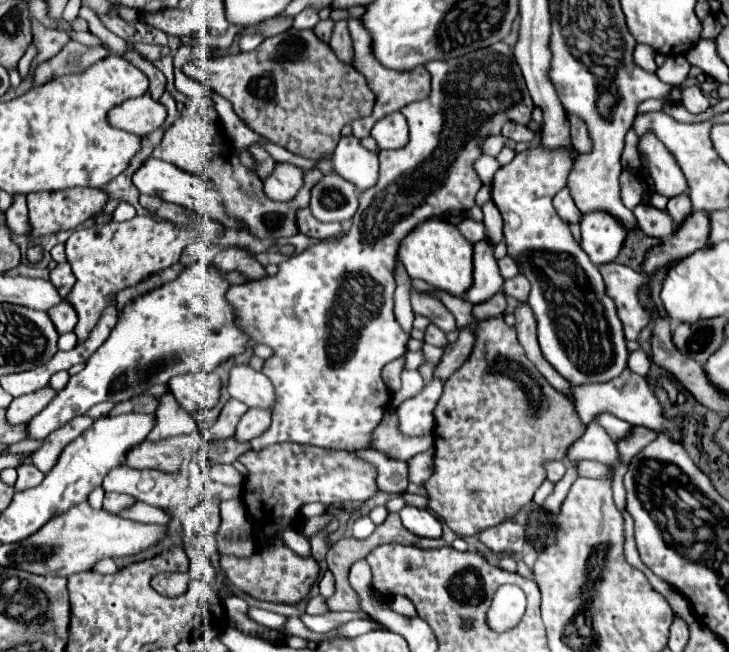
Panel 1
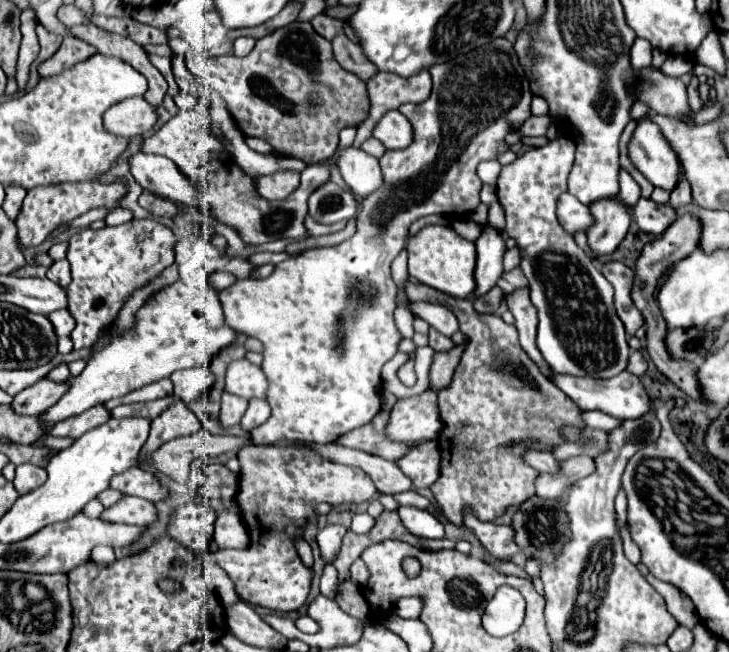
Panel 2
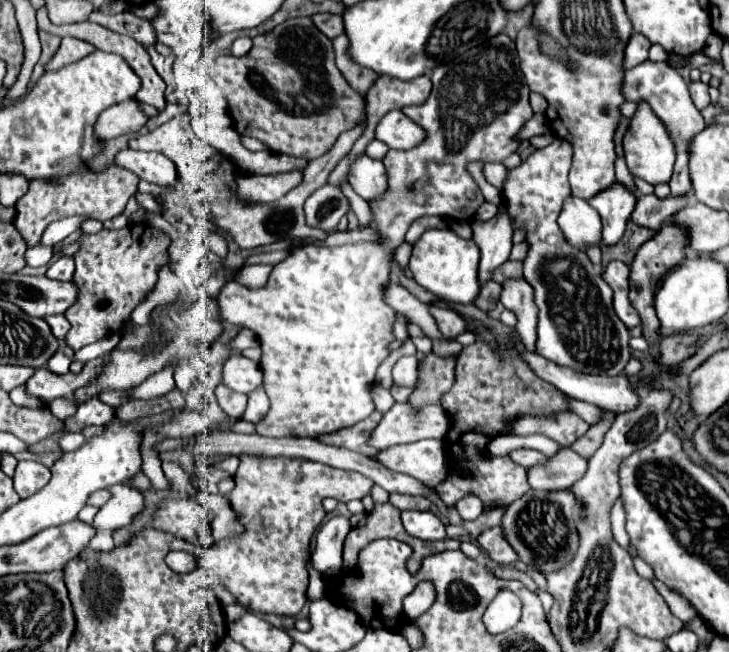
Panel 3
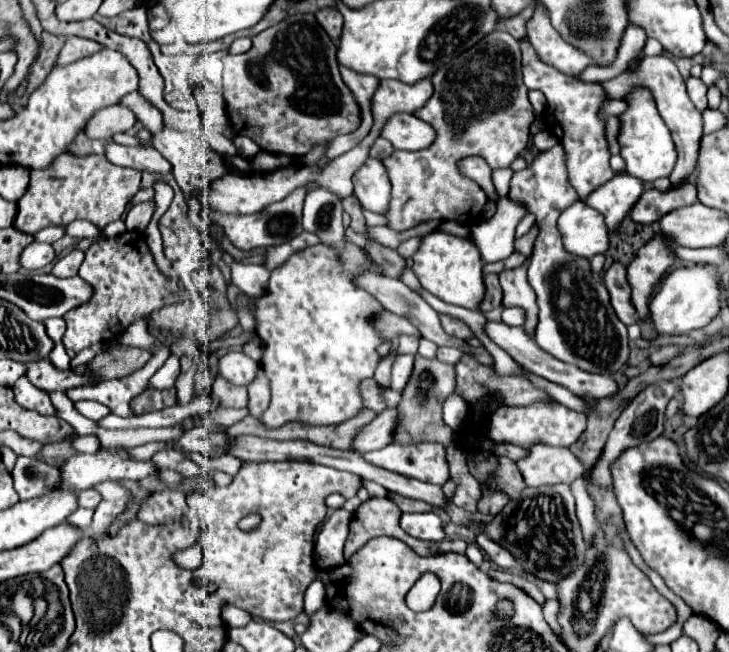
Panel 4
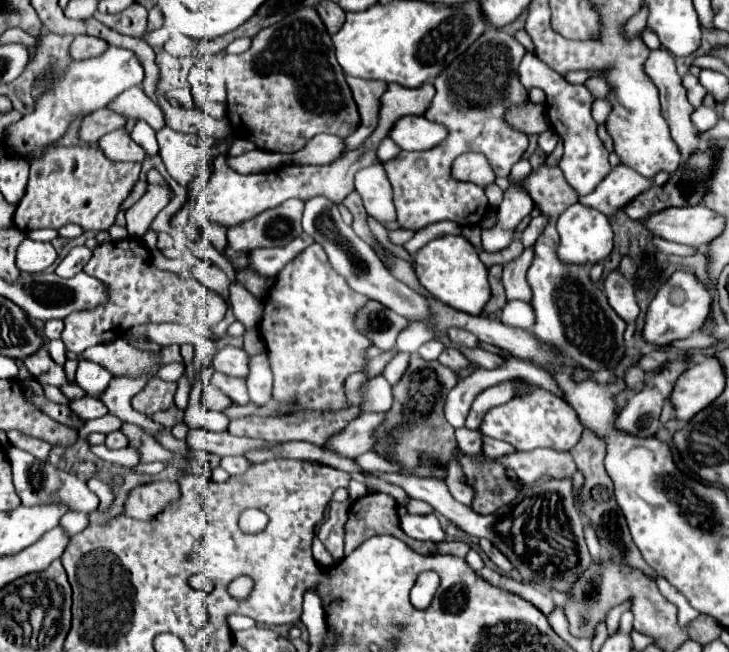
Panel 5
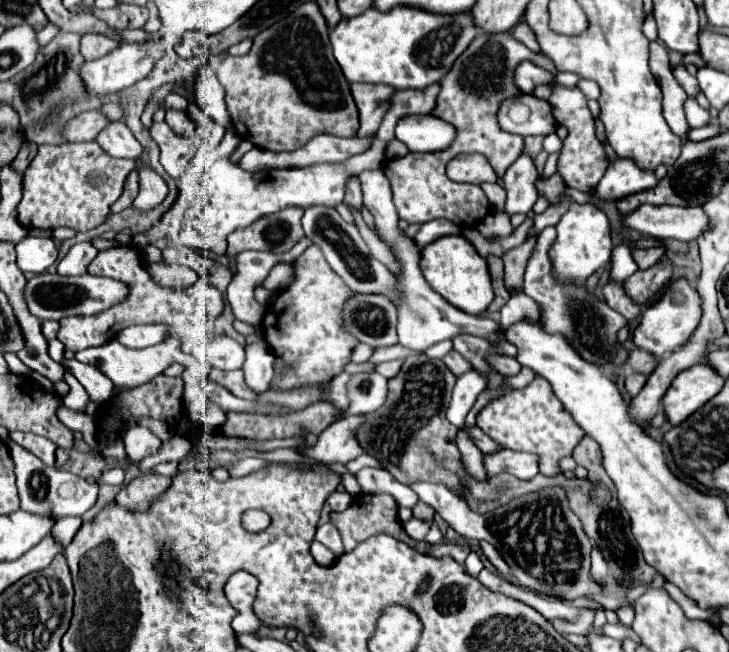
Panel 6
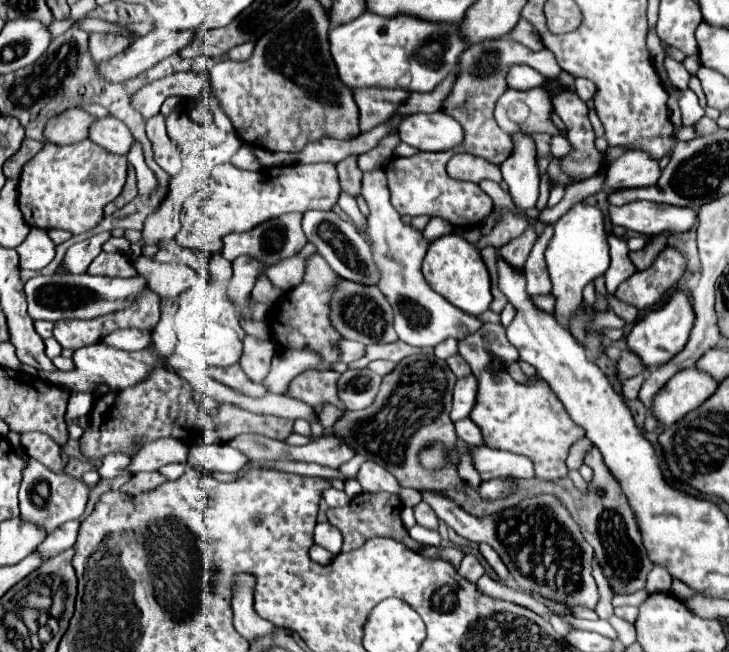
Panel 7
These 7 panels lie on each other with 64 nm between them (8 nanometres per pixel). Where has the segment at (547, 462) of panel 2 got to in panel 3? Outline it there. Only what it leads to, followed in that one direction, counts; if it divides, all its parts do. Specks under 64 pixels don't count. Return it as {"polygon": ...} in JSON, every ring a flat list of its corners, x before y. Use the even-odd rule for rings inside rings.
{"polygon":[[514,450,512,454,510,454,518,464,522,464,522,466,526,466,526,468,530,468,530,466,536,466,536,464,544,464,546,460,548,460,548,456,544,456,542,452,536,452,536,450]]}

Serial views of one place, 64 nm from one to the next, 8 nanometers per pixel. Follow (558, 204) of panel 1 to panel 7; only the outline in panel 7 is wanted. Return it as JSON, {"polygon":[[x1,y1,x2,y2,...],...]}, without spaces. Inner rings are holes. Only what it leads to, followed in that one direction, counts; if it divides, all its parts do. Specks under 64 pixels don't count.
{"polygon":[[584,202,572,206,554,224,554,238,546,248,546,262,552,278,552,292,556,296,556,320,560,320,560,324,564,324,566,328,572,312,582,302,582,288,590,280,604,276,610,264,606,230,604,230,604,214,598,208]]}

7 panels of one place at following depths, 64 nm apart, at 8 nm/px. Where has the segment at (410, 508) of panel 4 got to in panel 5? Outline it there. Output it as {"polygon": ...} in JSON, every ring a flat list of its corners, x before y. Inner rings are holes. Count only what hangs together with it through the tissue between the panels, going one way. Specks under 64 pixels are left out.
{"polygon":[[408,500,404,504,404,508,410,512,410,514,430,514,434,512,426,502,420,502,420,500]]}

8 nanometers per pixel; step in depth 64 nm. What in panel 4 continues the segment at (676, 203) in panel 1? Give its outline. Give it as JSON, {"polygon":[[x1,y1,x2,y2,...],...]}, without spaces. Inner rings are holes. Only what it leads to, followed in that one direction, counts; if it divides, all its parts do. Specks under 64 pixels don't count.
{"polygon":[[646,56,638,62,638,66,634,70,630,70,626,76,620,74,618,78,612,78,608,82,604,82,604,90,608,92,608,96,618,98,618,100,626,100,626,96,634,90,634,88,646,88,652,92,652,98,656,102,658,114,662,116,662,120,666,122,672,140,676,144,676,152,678,152,678,162,670,174,670,182,672,184,682,184,686,182,696,166,696,156,700,150,700,138,702,138,702,112,698,112,694,108,694,104,690,102,688,94,686,94,686,84,684,78,680,76,678,68,674,66,674,62,668,56]]}

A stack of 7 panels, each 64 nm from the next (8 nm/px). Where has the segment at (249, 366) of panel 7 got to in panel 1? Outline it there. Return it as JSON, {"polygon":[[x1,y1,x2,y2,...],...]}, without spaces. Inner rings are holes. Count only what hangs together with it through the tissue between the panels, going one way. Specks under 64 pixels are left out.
{"polygon":[[250,408,242,416,242,420,240,420,238,428,236,428,236,436,234,436,236,442,244,444,244,442,250,442,250,440,262,436,268,430,270,422,272,420,270,420,270,412,268,410,264,412,262,408]]}

